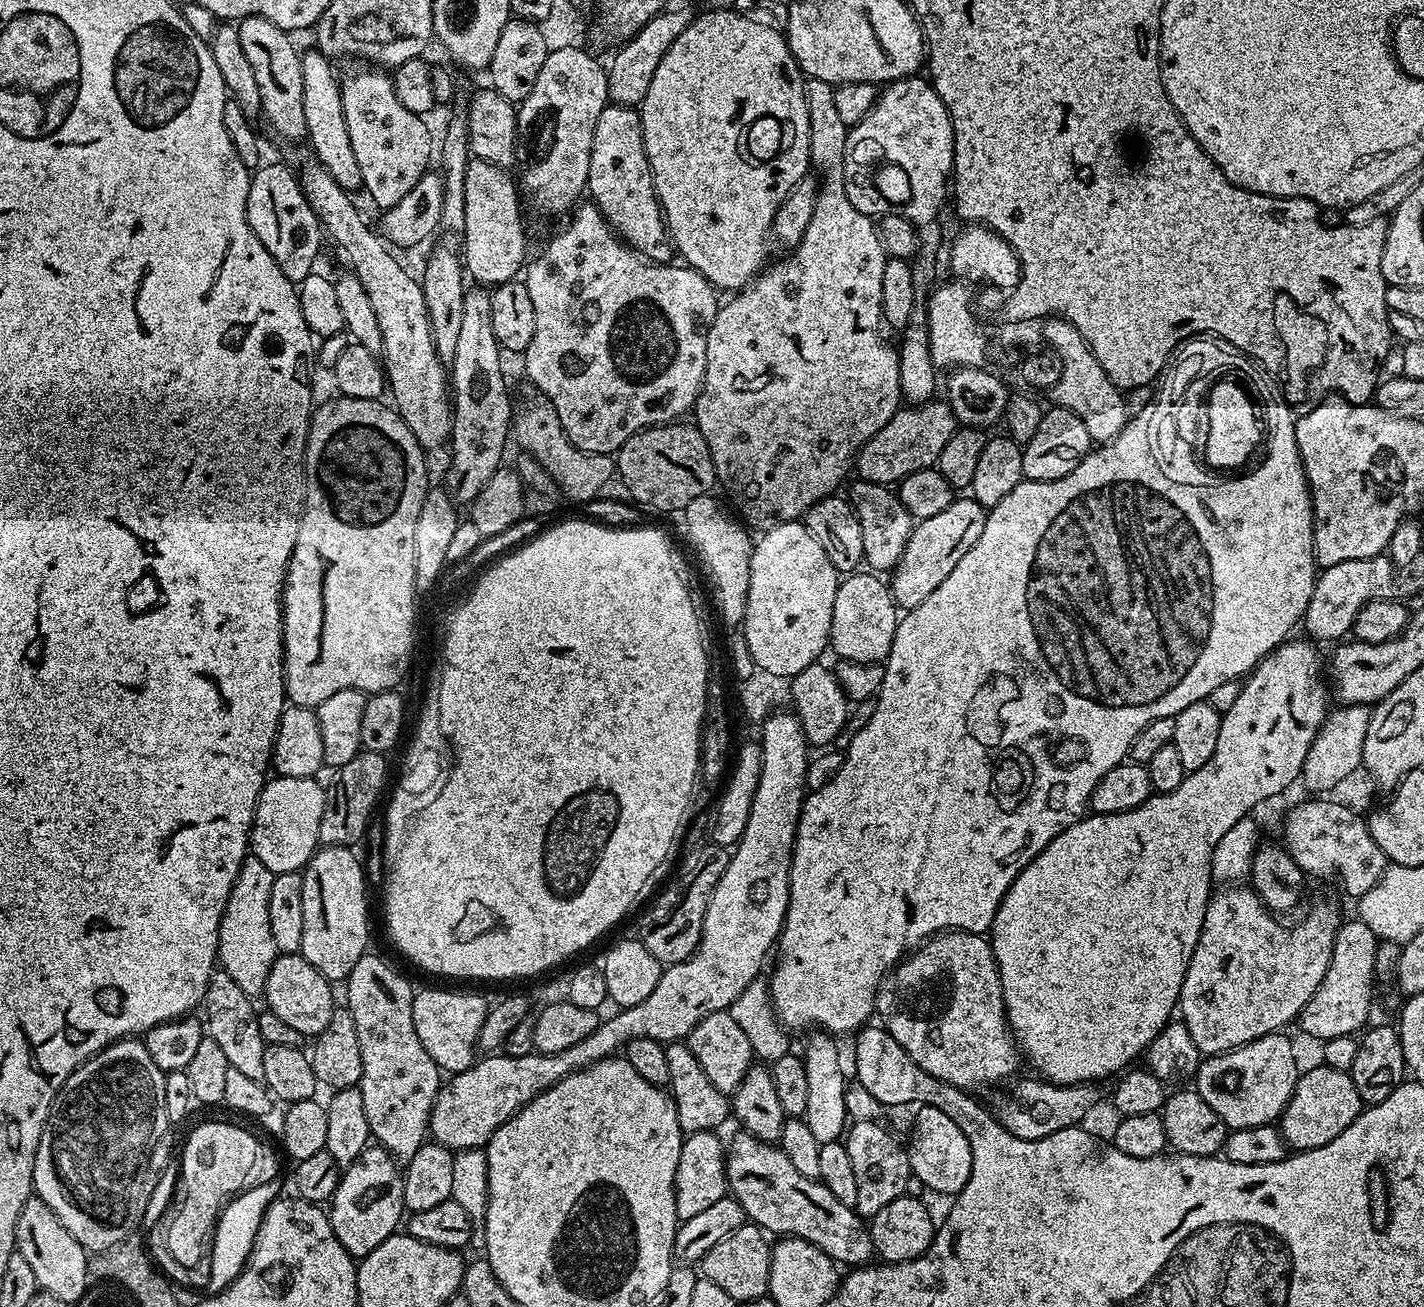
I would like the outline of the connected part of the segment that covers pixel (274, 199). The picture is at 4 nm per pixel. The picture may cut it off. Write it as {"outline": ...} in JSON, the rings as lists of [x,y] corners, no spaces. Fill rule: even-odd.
{"outline":[[[266,162],[251,173],[247,190],[247,222],[286,278],[299,284],[309,276],[315,267],[324,234],[319,217],[314,214],[291,167],[282,162]]]}

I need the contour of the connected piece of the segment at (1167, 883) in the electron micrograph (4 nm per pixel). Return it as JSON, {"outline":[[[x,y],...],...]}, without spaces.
{"outline":[[[1289,639],[1264,657],[1241,683],[1241,692],[1234,701],[1234,706],[1221,715],[1221,732],[1218,734],[1217,746],[1210,760],[1201,769],[1187,773],[1178,786],[1178,790],[1157,792],[1148,797],[1142,806],[1134,810],[1126,810],[1122,814],[1085,815],[1083,820],[1074,822],[1058,838],[1046,846],[1014,878],[1010,890],[1002,898],[998,910],[994,914],[994,922],[990,929],[992,953],[996,955],[996,965],[1000,971],[1004,1009],[1008,1015],[1008,1027],[1012,1029],[1012,1039],[1022,1053],[1023,1059],[1032,1063],[1037,1077],[1050,1084],[1087,1084],[1101,1082],[1107,1076],[1115,1077],[1123,1073],[1133,1062],[1147,1053],[1148,1048],[1160,1036],[1160,1032],[1173,1019],[1180,1002],[1182,982],[1186,978],[1186,970],[1190,966],[1190,958],[1198,946],[1198,938],[1202,934],[1202,922],[1208,909],[1208,902],[1214,892],[1212,878],[1212,848],[1218,846],[1222,834],[1230,830],[1239,820],[1249,815],[1251,808],[1280,796],[1292,783],[1301,779],[1306,762],[1306,754],[1310,754],[1310,746],[1324,725],[1330,711],[1330,692],[1322,675],[1322,660],[1316,653],[1317,645],[1307,639]]]}

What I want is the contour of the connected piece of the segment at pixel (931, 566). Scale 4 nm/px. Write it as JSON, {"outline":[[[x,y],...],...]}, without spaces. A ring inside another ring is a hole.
{"outline":[[[956,498],[950,506],[946,506],[946,510],[934,514],[934,518],[919,521],[913,527],[906,550],[890,573],[892,599],[895,600],[897,609],[922,606],[922,602],[926,602],[926,598],[930,598],[930,594],[934,594],[934,590],[946,582],[950,570],[954,570],[954,566],[958,566],[958,561],[965,556],[966,550],[978,542],[982,529],[986,527],[987,517],[988,509],[976,500]]]}

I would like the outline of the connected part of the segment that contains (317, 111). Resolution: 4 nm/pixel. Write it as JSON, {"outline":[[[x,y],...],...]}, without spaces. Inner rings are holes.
{"outline":[[[318,50],[304,52],[300,57],[302,66],[302,111],[306,113],[307,147],[326,166],[326,174],[334,178],[338,186],[347,190],[363,189],[362,169],[354,158],[354,146],[350,146],[350,130],[346,130],[346,114],[342,110],[341,81],[336,80],[333,61]]]}

